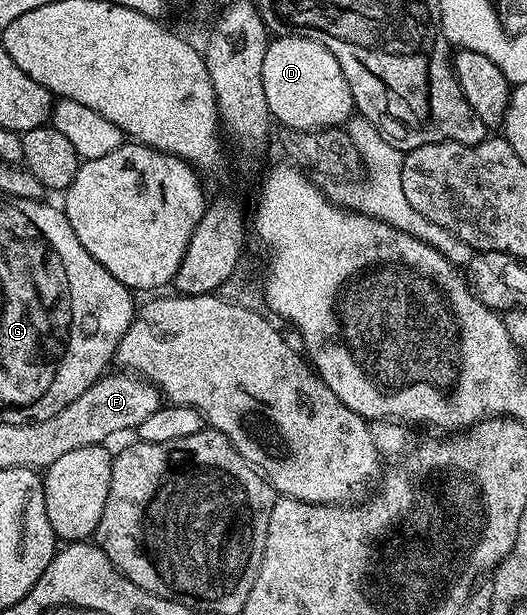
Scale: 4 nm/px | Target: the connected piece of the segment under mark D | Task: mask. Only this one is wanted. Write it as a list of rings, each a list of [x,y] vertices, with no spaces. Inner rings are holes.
[[[276,35],[265,50],[263,85],[265,102],[269,106],[272,117],[276,121],[280,120],[287,130],[318,132],[324,128],[339,128],[346,125],[355,112],[349,82],[345,82],[345,74],[341,74],[341,66],[337,58],[333,58],[333,54],[325,46],[321,46],[321,42],[313,42],[313,38]]]

